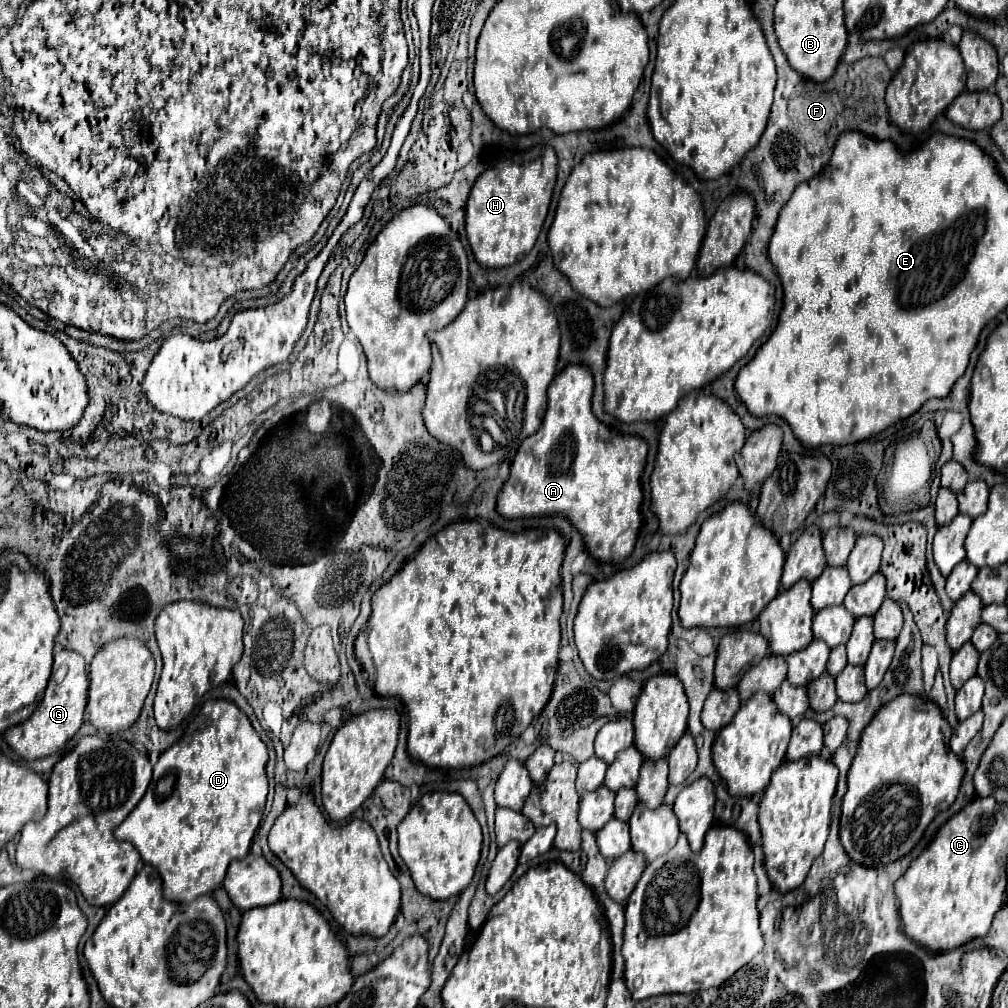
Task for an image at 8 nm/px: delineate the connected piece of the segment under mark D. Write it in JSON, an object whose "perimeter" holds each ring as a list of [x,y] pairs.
{"perimeter":[[[209,700],[209,702],[205,702],[203,708],[199,710],[199,714],[195,716],[195,720],[189,724],[185,736],[159,756],[159,762],[153,768],[153,780],[149,784],[149,790],[145,792],[145,796],[137,804],[137,808],[131,812],[131,816],[127,816],[127,820],[123,820],[123,824],[119,824],[119,828],[115,828],[115,838],[131,842],[139,850],[141,860],[151,864],[153,868],[157,868],[157,872],[161,874],[161,880],[163,880],[163,896],[165,896],[165,900],[177,902],[177,904],[189,904],[189,902],[193,902],[195,898],[199,898],[203,894],[211,894],[215,888],[221,886],[229,862],[231,860],[241,860],[243,856],[249,854],[251,840],[253,840],[255,830],[257,830],[257,826],[261,822],[261,816],[263,816],[263,810],[265,810],[265,800],[267,800],[267,772],[265,772],[265,764],[267,764],[265,742],[259,738],[259,734],[253,728],[251,720],[231,700]]]}

